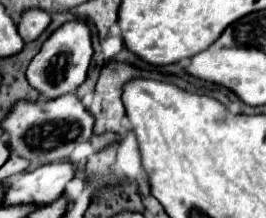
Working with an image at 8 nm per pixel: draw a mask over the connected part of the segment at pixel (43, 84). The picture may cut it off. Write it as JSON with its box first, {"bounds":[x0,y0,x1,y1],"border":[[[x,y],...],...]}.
{"bounds":[26,18,92,98],"border":[[[76,18],[72,22],[64,22],[56,28],[50,38],[42,44],[36,58],[30,62],[26,76],[28,82],[40,92],[42,98],[58,98],[68,92],[76,92],[76,88],[86,80],[86,70],[92,60],[92,34],[86,20]]]}

